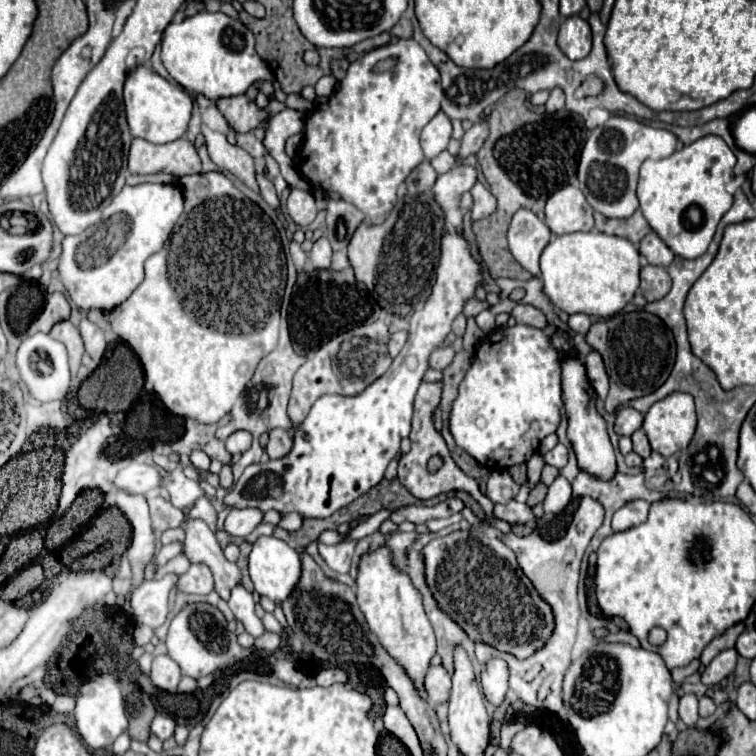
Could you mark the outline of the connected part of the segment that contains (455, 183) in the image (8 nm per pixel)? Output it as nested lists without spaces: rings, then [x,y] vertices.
[[[474,166],[452,168],[446,174],[440,174],[434,184],[434,194],[438,204],[446,210],[446,224],[460,232],[462,228],[462,212],[458,210],[458,198],[464,192],[470,192],[478,180],[478,172]]]

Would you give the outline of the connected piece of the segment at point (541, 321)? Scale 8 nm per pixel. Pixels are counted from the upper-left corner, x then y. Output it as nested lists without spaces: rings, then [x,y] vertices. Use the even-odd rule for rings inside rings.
[[[516,304],[516,308],[512,310],[512,316],[516,318],[518,324],[526,324],[526,326],[534,326],[534,328],[546,328],[546,316],[528,304]]]

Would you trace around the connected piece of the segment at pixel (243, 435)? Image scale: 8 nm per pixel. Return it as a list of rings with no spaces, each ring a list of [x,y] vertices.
[[[238,430],[238,432],[234,432],[232,436],[228,436],[228,440],[226,440],[226,450],[228,450],[230,454],[244,454],[244,452],[250,448],[250,444],[252,444],[250,432]]]

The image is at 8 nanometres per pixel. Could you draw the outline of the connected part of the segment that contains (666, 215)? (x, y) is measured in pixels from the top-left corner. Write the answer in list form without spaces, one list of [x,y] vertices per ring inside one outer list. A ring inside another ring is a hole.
[[[704,136],[682,150],[676,150],[672,156],[664,160],[646,160],[640,168],[640,182],[638,182],[638,200],[640,200],[640,210],[652,230],[670,246],[670,250],[682,258],[698,258],[706,252],[716,226],[720,218],[730,210],[732,206],[732,196],[726,192],[726,184],[734,178],[734,164],[736,156],[732,150],[726,146],[726,142],[720,136]],[[690,206],[698,206],[702,210],[702,222],[700,226],[688,226],[686,224],[686,210]]]

